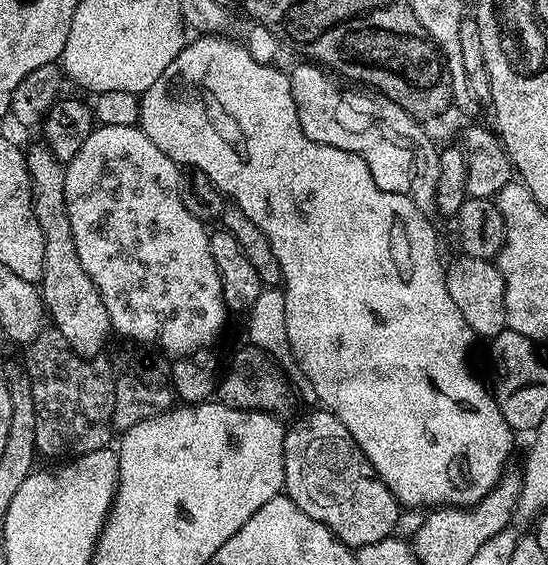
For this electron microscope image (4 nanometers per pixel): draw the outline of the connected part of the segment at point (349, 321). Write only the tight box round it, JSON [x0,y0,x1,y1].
[138,34,514,509]

